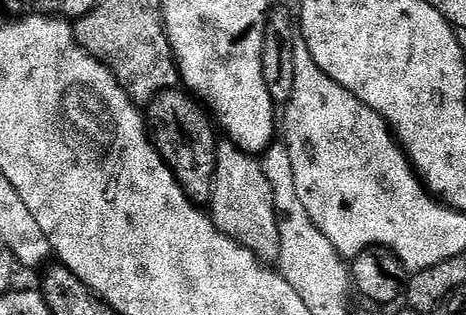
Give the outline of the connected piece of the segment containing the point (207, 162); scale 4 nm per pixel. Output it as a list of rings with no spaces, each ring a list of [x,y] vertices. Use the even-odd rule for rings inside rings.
[[[167,89],[148,104],[145,115],[155,148],[175,173],[187,196],[196,205],[206,206],[213,191],[219,141],[215,137],[214,124],[202,104],[184,90]]]

